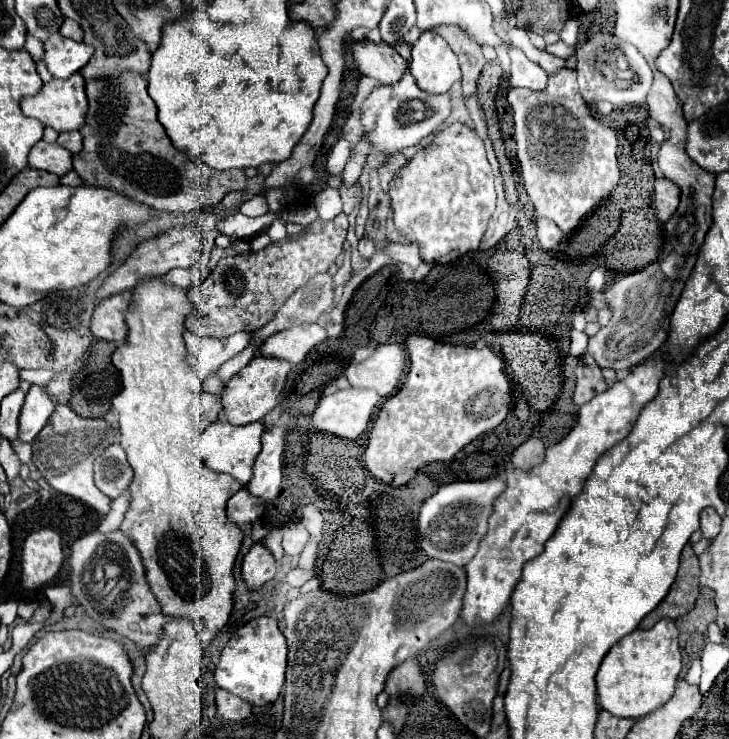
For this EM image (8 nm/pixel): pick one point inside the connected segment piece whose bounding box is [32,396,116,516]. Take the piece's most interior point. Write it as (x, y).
(64, 451)

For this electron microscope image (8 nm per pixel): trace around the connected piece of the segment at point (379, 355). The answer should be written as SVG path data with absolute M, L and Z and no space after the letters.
M382 344L368 360L360 364L352 362L346 368L346 378L356 388L372 388L382 398L388 398L396 390L404 368L404 348L398 344Z

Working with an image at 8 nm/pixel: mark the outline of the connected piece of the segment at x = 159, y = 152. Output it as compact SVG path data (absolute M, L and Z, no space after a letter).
M124 72L120 78L110 76L102 80L90 80L86 82L86 96L90 110L86 116L86 124L80 130L84 136L84 150L74 156L74 170L86 184L114 188L116 192L124 192L128 198L142 204L150 204L156 210L184 212L184 214L218 204L226 194L238 192L246 186L244 170L224 170L218 174L216 170L190 160L172 146L164 126L158 122L156 104L150 100L146 92L146 78Z

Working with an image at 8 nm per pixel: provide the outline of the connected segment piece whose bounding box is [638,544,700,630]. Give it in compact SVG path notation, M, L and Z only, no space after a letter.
M686 544L682 550L682 558L680 558L680 570L676 576L676 582L672 584L668 596L658 604L658 608L654 608L642 622L640 622L640 630L648 630L652 628L658 620L662 618L678 618L686 612L690 612L694 608L694 600L698 596L698 576L700 576L700 568L698 568L698 558L692 552L692 544Z

